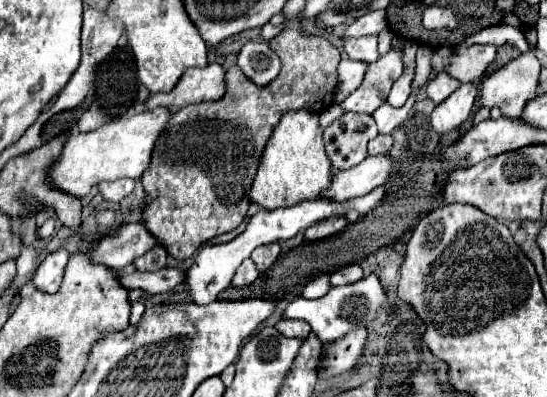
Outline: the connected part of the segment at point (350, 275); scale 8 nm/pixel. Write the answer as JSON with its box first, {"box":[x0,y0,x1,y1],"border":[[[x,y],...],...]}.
{"box":[331,264,363,286],"border":[[[349,264],[339,268],[337,272],[331,274],[331,286],[343,286],[343,284],[353,284],[363,278],[363,270],[359,264]]]}

